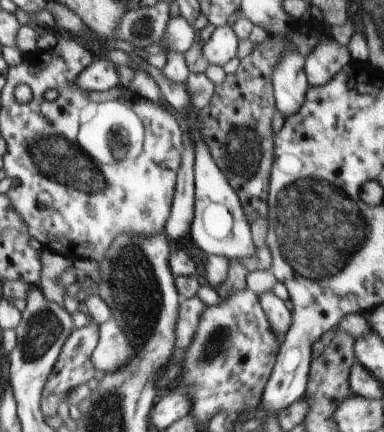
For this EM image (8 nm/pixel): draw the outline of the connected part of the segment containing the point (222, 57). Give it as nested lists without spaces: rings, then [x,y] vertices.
[[[229,23],[216,27],[211,37],[203,42],[203,55],[210,64],[225,65],[237,55],[238,41],[237,34]]]

